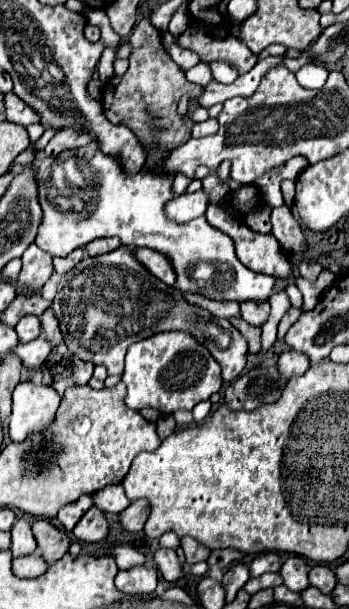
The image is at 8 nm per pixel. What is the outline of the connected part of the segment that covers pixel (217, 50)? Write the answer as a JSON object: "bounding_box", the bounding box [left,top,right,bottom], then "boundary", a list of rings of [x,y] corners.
{"bounding_box":[175,29,257,75],"boundary":[[[187,29],[185,33],[175,37],[175,43],[183,49],[191,49],[195,51],[201,61],[225,61],[231,67],[235,67],[239,71],[239,75],[247,73],[255,63],[257,63],[257,55],[253,55],[247,45],[243,45],[237,37],[227,35],[225,39],[215,39],[209,37],[205,33],[193,33],[195,29]]]}

